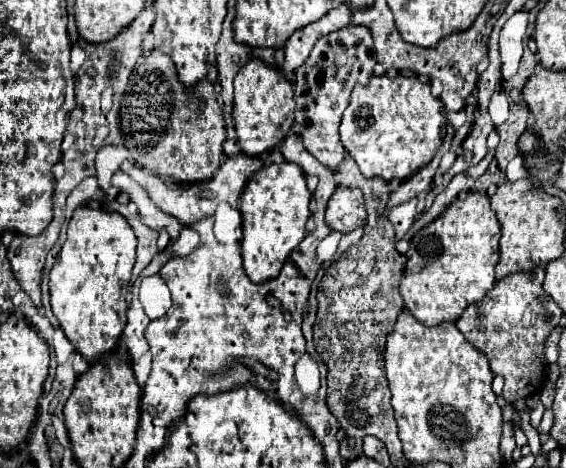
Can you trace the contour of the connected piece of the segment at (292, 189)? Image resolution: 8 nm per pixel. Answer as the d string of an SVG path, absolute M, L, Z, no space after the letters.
M292 162L270 164L250 176L242 196L242 260L248 278L256 284L276 278L288 254L302 242L306 220L310 216L310 190L306 188L304 172Z

